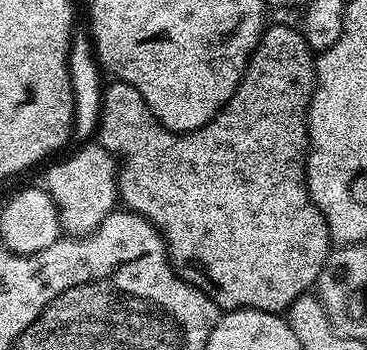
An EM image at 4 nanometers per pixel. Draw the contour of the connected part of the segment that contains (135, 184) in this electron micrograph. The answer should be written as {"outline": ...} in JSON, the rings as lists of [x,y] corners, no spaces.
{"outline":[[[273,26],[261,35],[249,63],[245,65],[245,75],[235,88],[231,100],[203,128],[192,130],[186,134],[176,134],[158,122],[156,116],[147,108],[143,96],[131,88],[131,84],[110,81],[101,95],[100,122],[97,123],[96,141],[114,158],[119,160],[117,172],[117,192],[119,202],[124,209],[143,216],[161,233],[165,239],[165,247],[169,253],[169,263],[187,284],[199,288],[222,312],[231,310],[265,310],[269,314],[288,311],[289,305],[300,296],[310,293],[316,287],[317,277],[325,266],[331,253],[331,239],[327,220],[319,212],[319,208],[311,200],[309,189],[305,183],[305,161],[309,159],[309,100],[313,96],[313,86],[317,83],[315,54],[305,43],[300,29],[289,26]]]}

